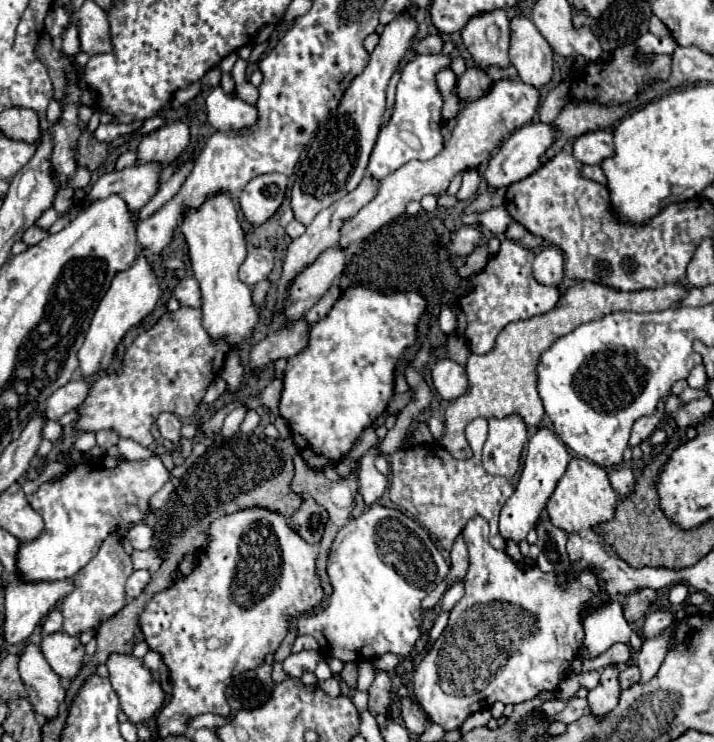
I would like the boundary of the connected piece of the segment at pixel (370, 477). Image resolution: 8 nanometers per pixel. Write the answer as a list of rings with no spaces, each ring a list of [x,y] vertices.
[[[371,449],[363,459],[361,459],[361,473],[359,473],[359,491],[365,499],[367,505],[373,505],[377,499],[381,499],[381,495],[387,489],[387,477],[381,475],[373,461],[377,458],[378,453],[376,449]]]

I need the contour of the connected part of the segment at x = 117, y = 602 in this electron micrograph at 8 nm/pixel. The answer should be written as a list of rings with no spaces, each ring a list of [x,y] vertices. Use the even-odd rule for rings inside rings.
[[[111,533],[103,541],[99,553],[73,577],[75,591],[69,593],[67,597],[63,597],[63,617],[65,617],[63,631],[69,635],[83,633],[83,631],[95,627],[101,619],[107,619],[107,617],[115,615],[119,609],[123,609],[127,603],[125,581],[131,573],[133,573],[131,557],[123,551],[119,535]]]

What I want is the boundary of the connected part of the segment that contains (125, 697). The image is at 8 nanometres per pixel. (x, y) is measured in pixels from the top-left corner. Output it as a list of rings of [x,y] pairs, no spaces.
[[[111,655],[109,663],[107,663],[107,669],[109,669],[111,685],[113,685],[113,689],[119,695],[121,709],[129,717],[129,721],[133,725],[149,723],[163,709],[163,705],[165,705],[165,693],[163,693],[159,681],[155,681],[151,677],[151,671],[143,667],[141,659],[135,659],[133,655]]]

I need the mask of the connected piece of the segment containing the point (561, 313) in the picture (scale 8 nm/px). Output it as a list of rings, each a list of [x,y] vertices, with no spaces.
[[[581,281],[573,287],[569,287],[557,307],[549,313],[535,315],[525,321],[509,323],[497,337],[495,349],[485,355],[469,355],[467,361],[467,377],[469,377],[469,389],[465,395],[455,399],[447,411],[445,411],[445,437],[441,439],[441,445],[455,457],[455,459],[471,459],[473,451],[465,439],[465,427],[477,417],[485,419],[502,419],[519,413],[523,421],[529,427],[535,427],[543,421],[545,409],[537,393],[537,379],[535,379],[535,367],[539,363],[539,355],[555,343],[555,339],[561,339],[563,335],[575,331],[575,327],[601,319],[607,313],[615,311],[663,311],[671,305],[685,299],[687,287],[681,283],[669,283],[651,291],[615,291],[613,287],[603,287],[601,283]]]

